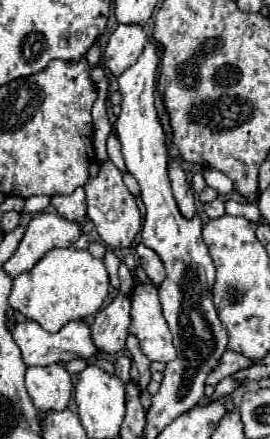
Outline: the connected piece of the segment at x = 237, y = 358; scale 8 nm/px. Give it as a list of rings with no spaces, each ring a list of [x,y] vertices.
[[[226,351],[222,355],[222,359],[218,361],[218,365],[206,377],[206,385],[218,385],[224,377],[230,377],[232,373],[236,373],[236,371],[248,367],[248,365],[252,365],[252,361],[248,357],[242,357],[242,355],[234,353],[234,351]]]

